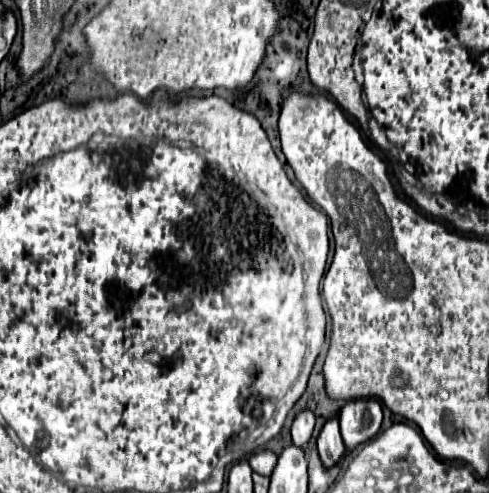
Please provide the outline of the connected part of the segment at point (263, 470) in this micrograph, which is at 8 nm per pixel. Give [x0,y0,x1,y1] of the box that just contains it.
[248,450,276,476]

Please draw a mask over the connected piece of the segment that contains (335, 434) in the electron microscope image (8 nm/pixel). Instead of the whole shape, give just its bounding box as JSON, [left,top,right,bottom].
[316,416,344,468]

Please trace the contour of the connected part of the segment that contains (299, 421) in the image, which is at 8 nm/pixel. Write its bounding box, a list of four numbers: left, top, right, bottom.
[292,410,314,446]

